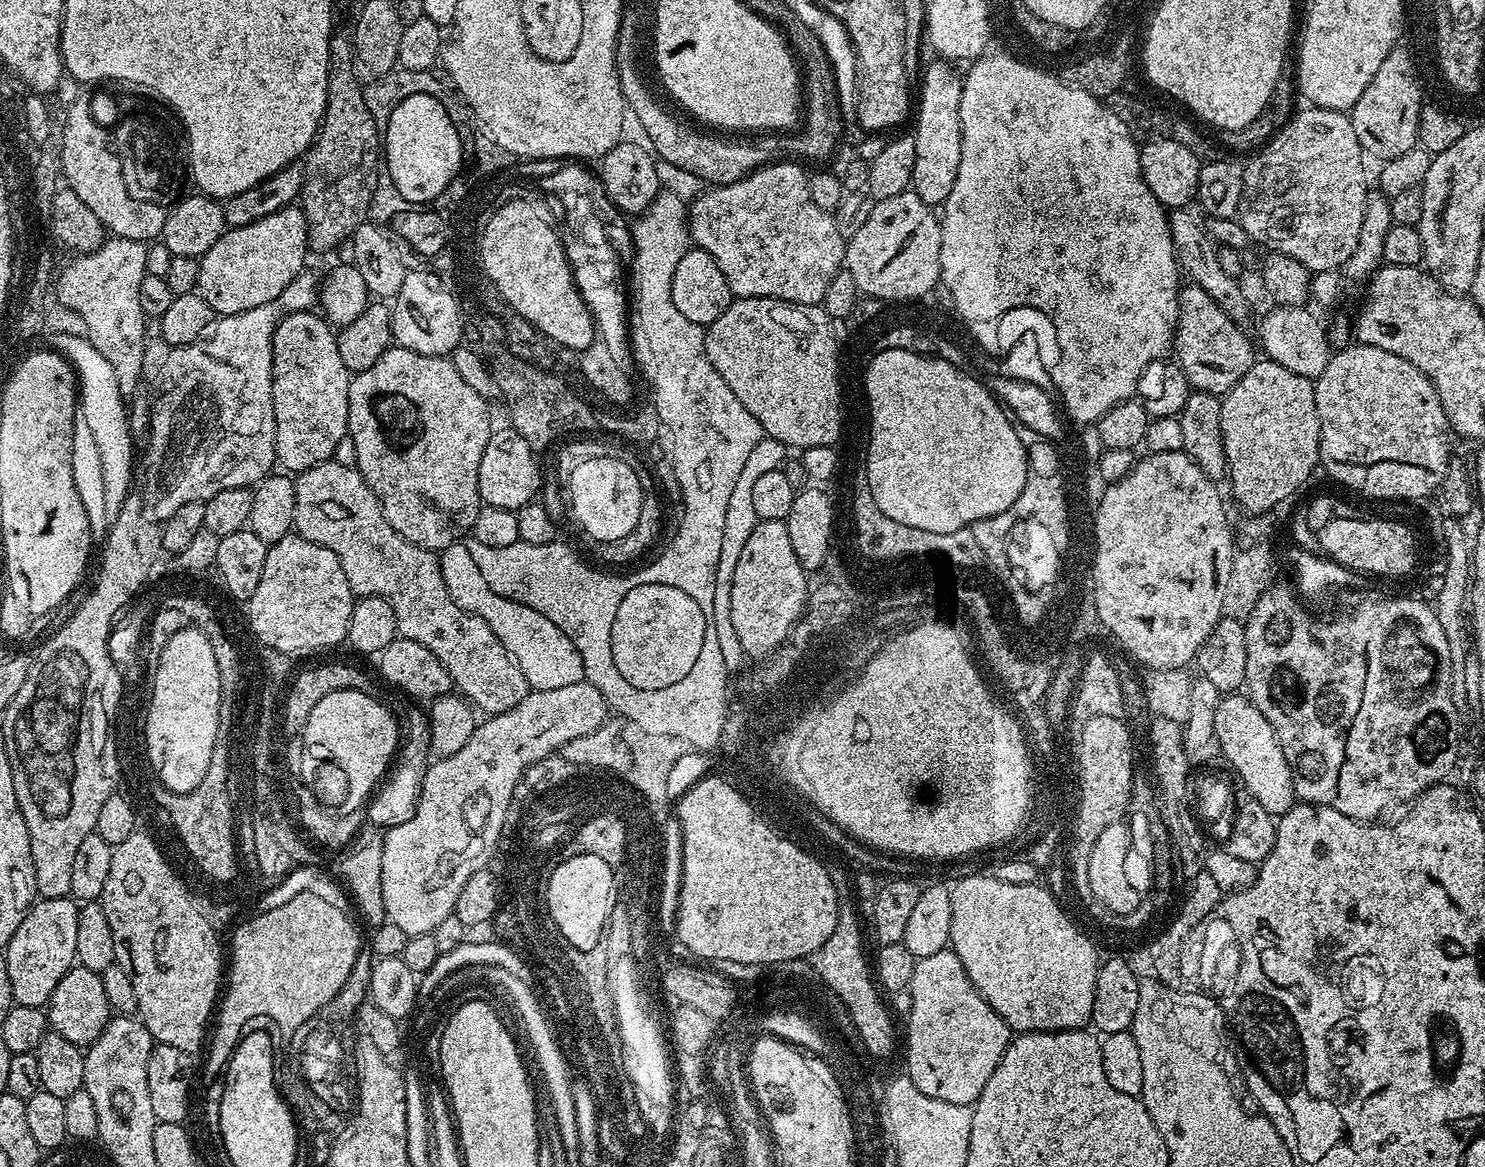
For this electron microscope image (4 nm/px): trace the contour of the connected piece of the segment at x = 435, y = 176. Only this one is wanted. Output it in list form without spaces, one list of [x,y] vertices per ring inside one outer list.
[[[427,90],[398,102],[382,132],[382,152],[388,155],[391,187],[407,204],[415,206],[428,206],[440,199],[461,171],[464,160],[462,132],[456,129],[447,106],[431,94]]]

